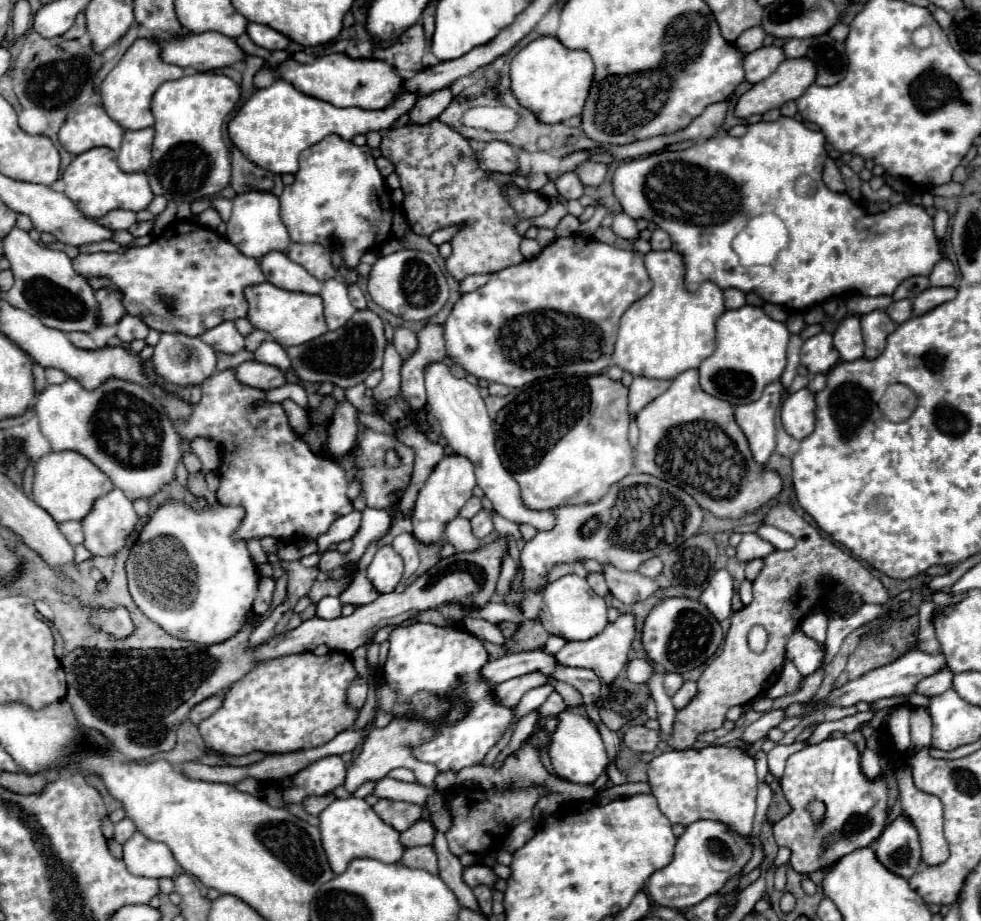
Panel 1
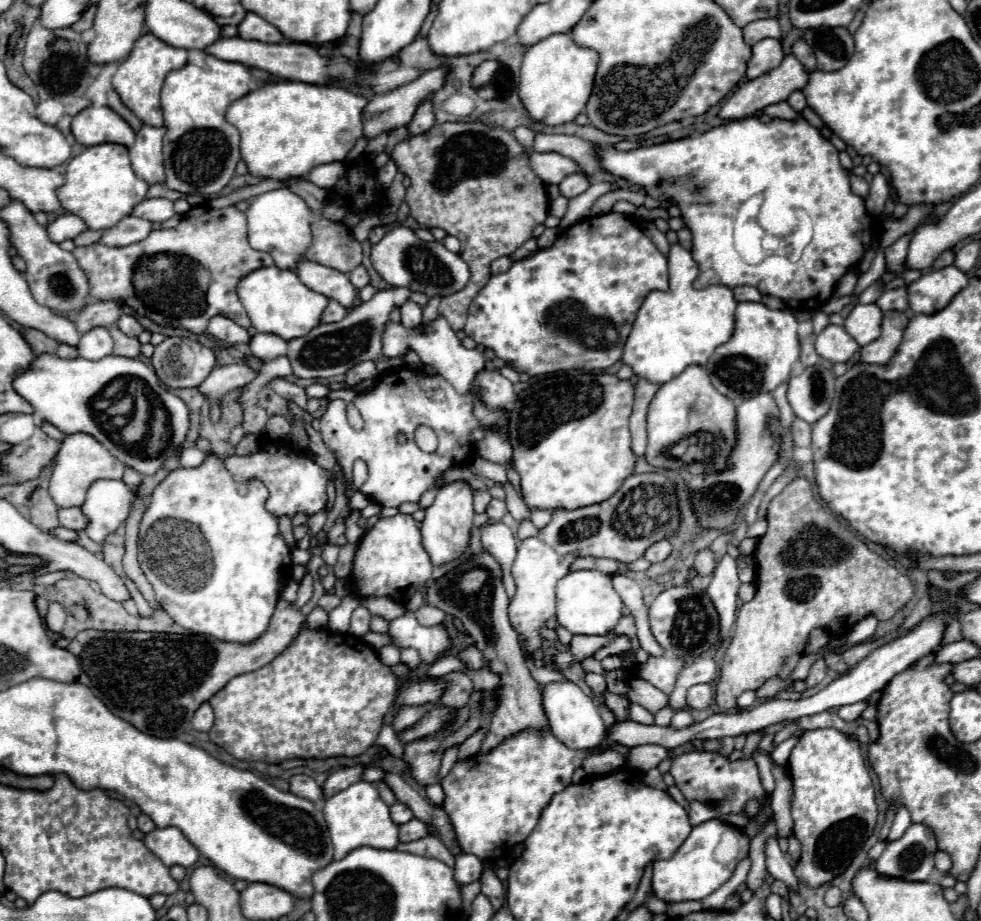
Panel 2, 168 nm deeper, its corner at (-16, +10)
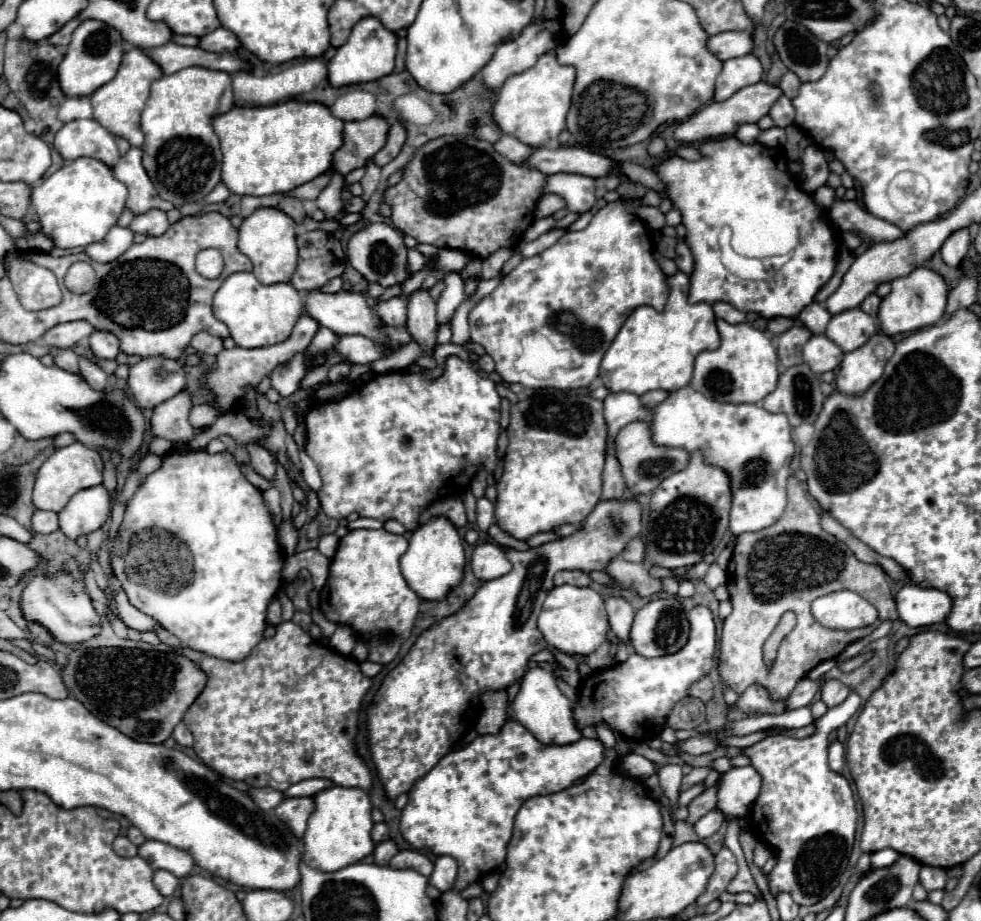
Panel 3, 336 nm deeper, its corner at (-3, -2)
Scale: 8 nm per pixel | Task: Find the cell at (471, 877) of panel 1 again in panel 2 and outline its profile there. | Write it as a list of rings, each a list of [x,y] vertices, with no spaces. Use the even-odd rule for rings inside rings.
[[[458,852],[454,858],[456,858],[454,880],[458,884],[470,884],[470,882],[474,882],[474,880],[480,878],[480,874],[482,874],[482,862],[480,862],[480,858],[476,858],[472,854],[464,854],[464,852]]]

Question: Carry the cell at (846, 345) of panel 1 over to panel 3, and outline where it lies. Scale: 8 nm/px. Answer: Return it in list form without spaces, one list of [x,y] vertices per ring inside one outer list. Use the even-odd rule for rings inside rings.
[[[851,308],[847,312],[835,314],[827,326],[827,336],[843,350],[853,352],[861,348],[877,332],[875,322],[861,308]]]

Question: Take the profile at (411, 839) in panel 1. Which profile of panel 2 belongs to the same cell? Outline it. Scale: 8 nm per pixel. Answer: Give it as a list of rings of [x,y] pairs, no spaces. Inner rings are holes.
[[[410,820],[408,824],[402,824],[400,826],[400,842],[412,842],[412,840],[420,840],[428,834],[426,830],[426,824],[422,820]]]

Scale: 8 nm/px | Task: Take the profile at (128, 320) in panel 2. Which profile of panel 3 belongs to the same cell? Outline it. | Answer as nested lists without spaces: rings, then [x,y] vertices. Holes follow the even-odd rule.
[[[95,330],[89,338],[89,344],[97,358],[117,358],[119,354],[119,338],[111,332]]]

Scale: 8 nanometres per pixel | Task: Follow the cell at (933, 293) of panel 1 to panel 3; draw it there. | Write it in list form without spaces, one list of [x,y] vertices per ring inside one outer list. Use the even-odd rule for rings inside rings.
[[[917,268],[909,276],[897,278],[891,282],[891,292],[883,298],[881,308],[879,308],[879,320],[881,320],[881,330],[889,336],[893,334],[905,334],[905,332],[915,332],[919,328],[931,326],[939,322],[945,314],[947,306],[947,284],[941,274],[929,270],[929,268]]]

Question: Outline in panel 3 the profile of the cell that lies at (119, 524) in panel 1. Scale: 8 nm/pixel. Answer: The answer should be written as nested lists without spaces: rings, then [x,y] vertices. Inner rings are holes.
[[[93,486],[79,490],[69,504],[59,512],[61,532],[77,540],[79,536],[87,536],[109,520],[111,516],[111,498],[103,486]]]

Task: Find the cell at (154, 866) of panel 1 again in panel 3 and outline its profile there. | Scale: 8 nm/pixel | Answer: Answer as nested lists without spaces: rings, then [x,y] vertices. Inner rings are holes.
[[[147,840],[139,846],[139,856],[147,860],[153,870],[167,870],[177,878],[185,878],[193,868],[193,858],[187,852],[157,840]]]

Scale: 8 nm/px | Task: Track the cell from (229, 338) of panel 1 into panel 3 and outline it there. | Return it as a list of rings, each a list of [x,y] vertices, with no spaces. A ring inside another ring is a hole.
[[[199,332],[193,336],[191,346],[199,352],[199,354],[209,354],[209,356],[217,356],[223,350],[223,340],[217,336],[211,336],[209,332]]]

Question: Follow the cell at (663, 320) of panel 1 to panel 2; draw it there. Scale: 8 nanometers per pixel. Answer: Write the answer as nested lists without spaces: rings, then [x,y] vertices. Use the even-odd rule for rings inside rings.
[[[674,244],[668,254],[668,270],[670,270],[670,290],[668,292],[650,292],[644,300],[644,304],[638,310],[636,322],[632,326],[632,332],[624,344],[622,362],[628,364],[638,378],[644,378],[654,384],[664,384],[672,378],[676,378],[684,368],[692,364],[704,366],[716,346],[730,340],[734,332],[734,310],[736,300],[732,296],[732,290],[728,286],[708,286],[704,290],[696,290],[692,286],[696,278],[696,262],[688,250],[684,250],[680,244]]]

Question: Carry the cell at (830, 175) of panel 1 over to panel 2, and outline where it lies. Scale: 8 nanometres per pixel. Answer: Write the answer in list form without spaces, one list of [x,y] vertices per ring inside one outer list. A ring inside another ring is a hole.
[[[850,176],[850,184],[852,184],[852,192],[860,198],[866,198],[868,196],[868,184],[866,180],[862,180],[860,176]]]

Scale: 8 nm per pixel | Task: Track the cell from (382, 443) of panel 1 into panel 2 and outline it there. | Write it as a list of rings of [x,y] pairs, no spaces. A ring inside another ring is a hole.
[[[402,366],[394,372],[380,374],[376,386],[354,398],[356,408],[364,420],[360,430],[354,430],[346,418],[346,402],[332,400],[326,406],[326,414],[320,418],[320,436],[328,450],[336,456],[336,462],[346,480],[346,496],[350,498],[356,490],[372,496],[382,506],[400,506],[402,502],[418,502],[420,496],[434,486],[434,482],[452,466],[472,460],[474,446],[470,442],[470,432],[480,428],[480,422],[474,418],[472,408],[476,402],[482,402],[488,410],[508,410],[514,400],[514,386],[498,370],[484,368],[474,378],[476,392],[458,394],[448,380],[442,376],[428,376],[416,372],[408,366]],[[426,424],[438,434],[438,448],[434,452],[422,452],[414,442],[414,430]],[[398,432],[406,434],[406,442],[398,442]],[[356,458],[362,458],[368,464],[368,480],[356,488],[352,484],[352,464]]]

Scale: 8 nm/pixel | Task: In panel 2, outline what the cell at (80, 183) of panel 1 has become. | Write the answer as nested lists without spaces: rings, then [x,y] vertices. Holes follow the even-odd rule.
[[[98,144],[84,148],[82,154],[70,160],[64,184],[58,188],[58,200],[66,212],[80,216],[88,230],[106,230],[128,216],[132,208],[146,198],[146,192],[148,184],[140,180],[130,166],[128,148],[120,144]]]

